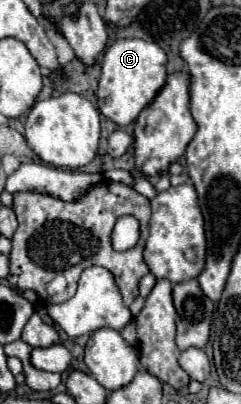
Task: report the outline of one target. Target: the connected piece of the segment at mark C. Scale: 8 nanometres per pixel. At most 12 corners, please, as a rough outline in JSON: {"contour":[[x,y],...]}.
{"contour":[[144,39],[106,47],[98,107],[130,125],[166,83]]}

